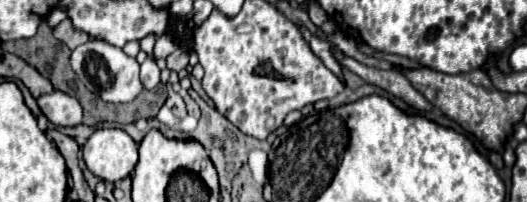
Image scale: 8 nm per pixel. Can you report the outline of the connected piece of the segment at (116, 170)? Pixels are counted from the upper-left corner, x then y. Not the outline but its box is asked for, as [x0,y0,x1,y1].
[82,128,138,182]

